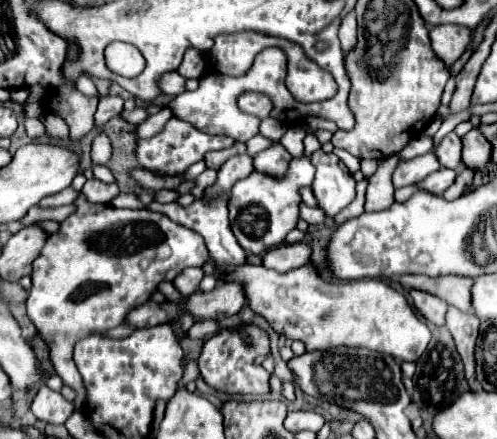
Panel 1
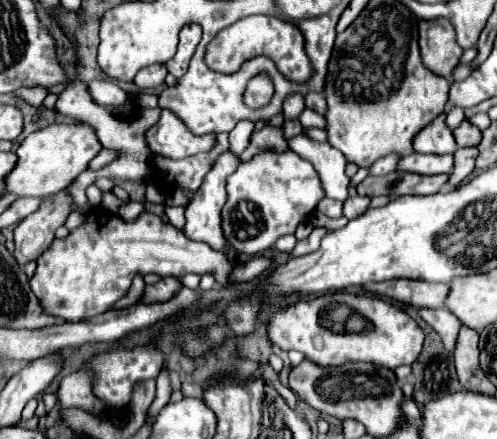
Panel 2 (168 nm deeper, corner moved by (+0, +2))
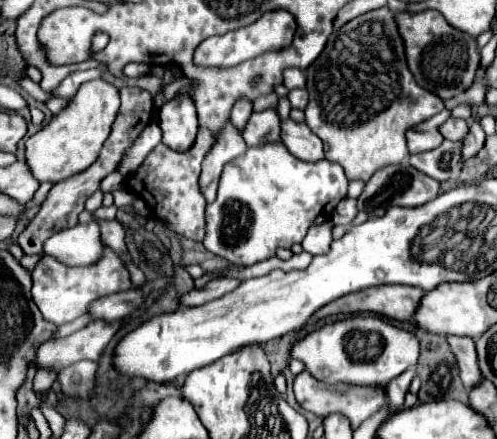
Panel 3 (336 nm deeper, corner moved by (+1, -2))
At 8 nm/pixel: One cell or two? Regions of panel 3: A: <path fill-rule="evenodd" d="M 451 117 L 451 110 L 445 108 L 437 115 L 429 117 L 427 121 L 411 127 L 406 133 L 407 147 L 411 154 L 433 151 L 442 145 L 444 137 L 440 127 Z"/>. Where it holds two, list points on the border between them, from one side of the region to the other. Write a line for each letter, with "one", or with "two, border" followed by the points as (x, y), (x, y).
A: one

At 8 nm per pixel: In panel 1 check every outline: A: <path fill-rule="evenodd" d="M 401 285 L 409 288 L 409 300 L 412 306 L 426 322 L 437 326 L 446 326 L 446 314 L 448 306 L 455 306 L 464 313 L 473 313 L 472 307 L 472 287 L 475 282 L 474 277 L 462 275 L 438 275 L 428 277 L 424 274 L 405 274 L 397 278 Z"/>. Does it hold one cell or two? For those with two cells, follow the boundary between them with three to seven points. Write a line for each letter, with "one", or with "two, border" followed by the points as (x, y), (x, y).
A: two, border (409, 288), (427, 290), (432, 294), (440, 296), (448, 305)

